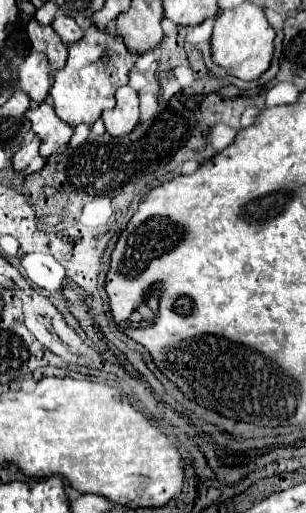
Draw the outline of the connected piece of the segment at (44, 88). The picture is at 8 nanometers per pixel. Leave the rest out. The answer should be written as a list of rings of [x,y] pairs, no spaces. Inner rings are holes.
[[[31,53],[23,59],[19,65],[19,85],[35,103],[43,103],[51,89],[47,57],[43,53]]]

